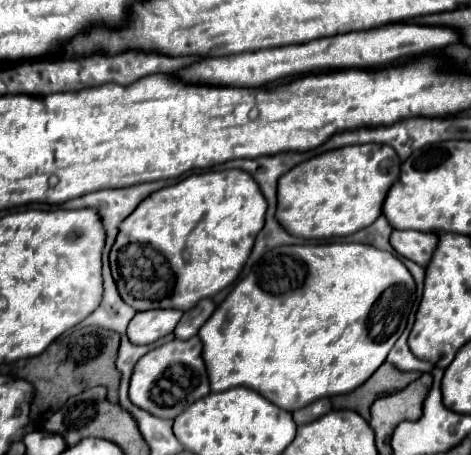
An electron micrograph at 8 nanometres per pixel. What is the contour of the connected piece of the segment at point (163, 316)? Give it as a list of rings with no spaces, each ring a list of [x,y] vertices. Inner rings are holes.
[[[156,309],[136,313],[128,325],[128,339],[136,345],[150,345],[172,333],[182,317],[178,309]]]

